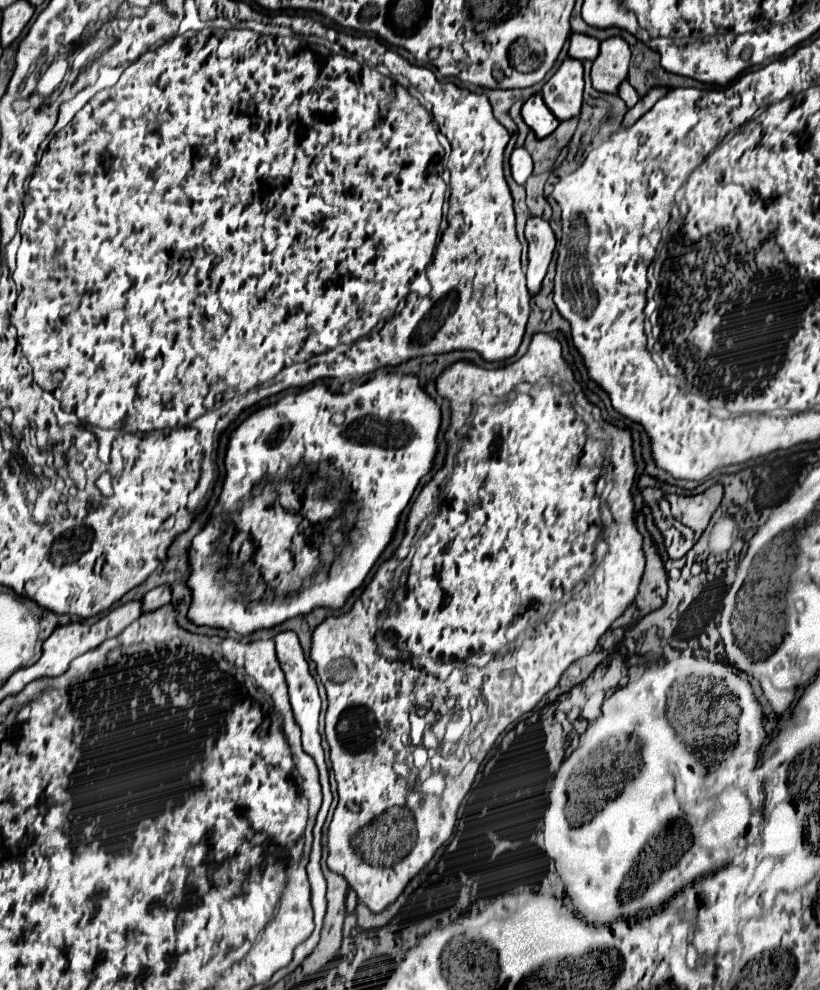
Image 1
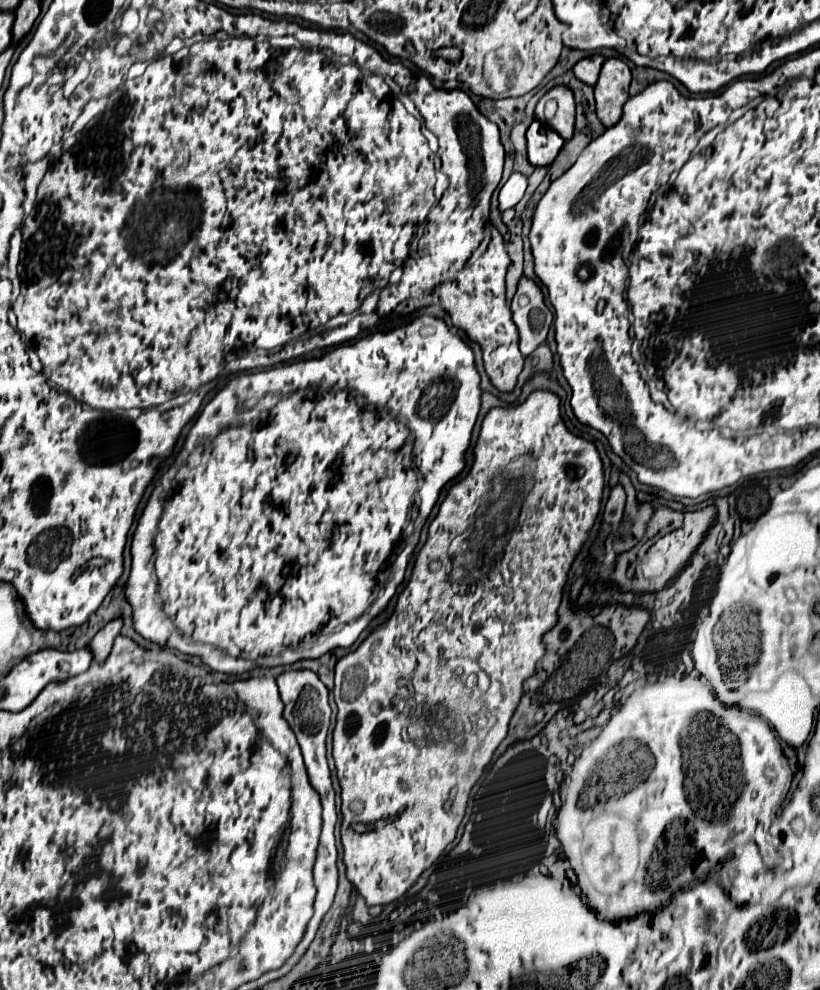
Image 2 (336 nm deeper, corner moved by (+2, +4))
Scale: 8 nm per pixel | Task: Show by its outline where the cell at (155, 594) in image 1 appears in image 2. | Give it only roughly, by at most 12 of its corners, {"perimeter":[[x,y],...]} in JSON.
{"perimeter":[[123,618],[111,620],[91,640],[95,660],[105,660]]}

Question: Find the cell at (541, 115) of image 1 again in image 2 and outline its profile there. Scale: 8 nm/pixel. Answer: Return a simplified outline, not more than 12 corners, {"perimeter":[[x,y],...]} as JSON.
{"perimeter":[[541,120],[527,130],[533,166],[549,166],[563,138]]}

